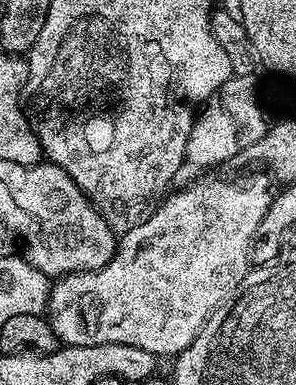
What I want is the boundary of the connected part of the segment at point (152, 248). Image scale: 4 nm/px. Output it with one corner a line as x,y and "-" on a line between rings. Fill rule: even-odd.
264,172
252,173
256,174
250,175
249,178
240,178
237,182
231,182
228,178
200,178
197,182
190,183
185,190
178,191
177,194
169,193
157,205
155,212
142,224
138,224
138,228
130,228
119,235
114,256
102,269
87,270
81,274
65,274
64,277
55,279
48,291
46,317
61,343
65,346
126,344
134,348
142,348
157,356
163,356
163,354
175,356
181,354
186,348
190,348
190,344
198,336
198,332
204,327
209,316
221,309
235,295
250,269
252,238
258,232
258,224
262,224
262,218
266,216
274,197
273,191
268,191
269,175

